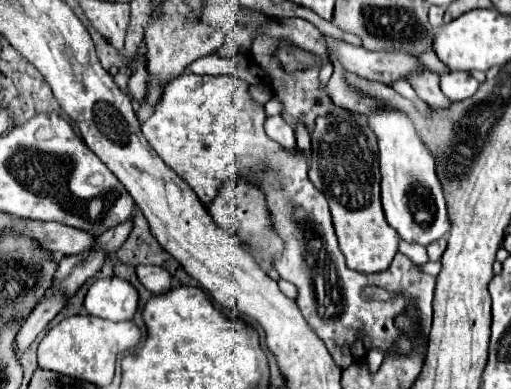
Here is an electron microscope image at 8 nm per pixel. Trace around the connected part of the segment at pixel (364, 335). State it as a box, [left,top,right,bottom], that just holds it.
[142,75,436,367]

